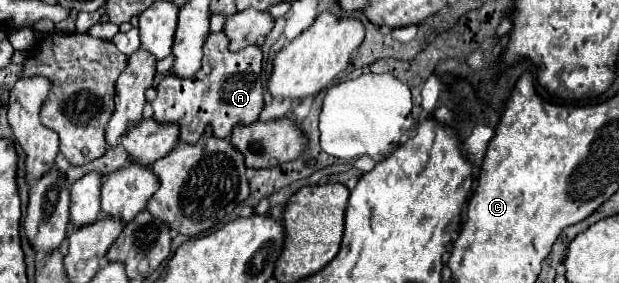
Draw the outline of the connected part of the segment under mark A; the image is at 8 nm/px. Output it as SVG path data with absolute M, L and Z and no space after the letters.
M223 32L209 34L203 44L201 68L195 76L179 80L177 76L167 74L157 84L157 96L151 102L153 118L161 124L177 124L179 140L187 144L197 144L205 136L207 126L211 126L213 136L229 138L237 124L253 124L263 110L261 60L263 52L259 46L229 52L227 36L223 36Z

